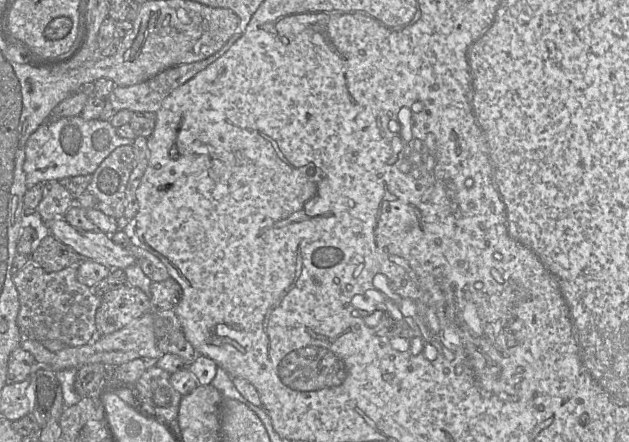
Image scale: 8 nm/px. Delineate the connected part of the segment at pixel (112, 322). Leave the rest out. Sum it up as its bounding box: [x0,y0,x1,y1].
[96,283,151,336]

